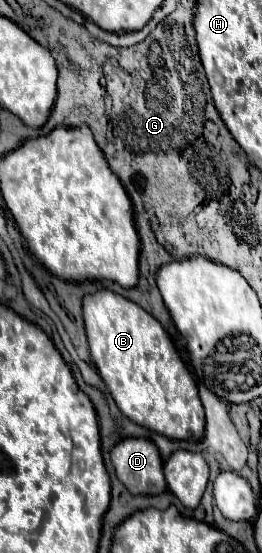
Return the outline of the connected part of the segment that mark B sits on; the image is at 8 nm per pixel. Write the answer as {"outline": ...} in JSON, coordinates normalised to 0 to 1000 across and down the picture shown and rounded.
{"outline":[[[420,524],[321,535],[313,571],[351,655],[466,749],[649,796],[771,796],[779,738],[748,694],[611,582]]]}

